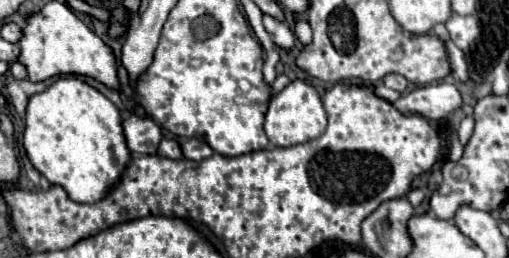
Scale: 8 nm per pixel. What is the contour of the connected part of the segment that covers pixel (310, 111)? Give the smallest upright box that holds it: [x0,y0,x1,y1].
[264,81,326,147]

